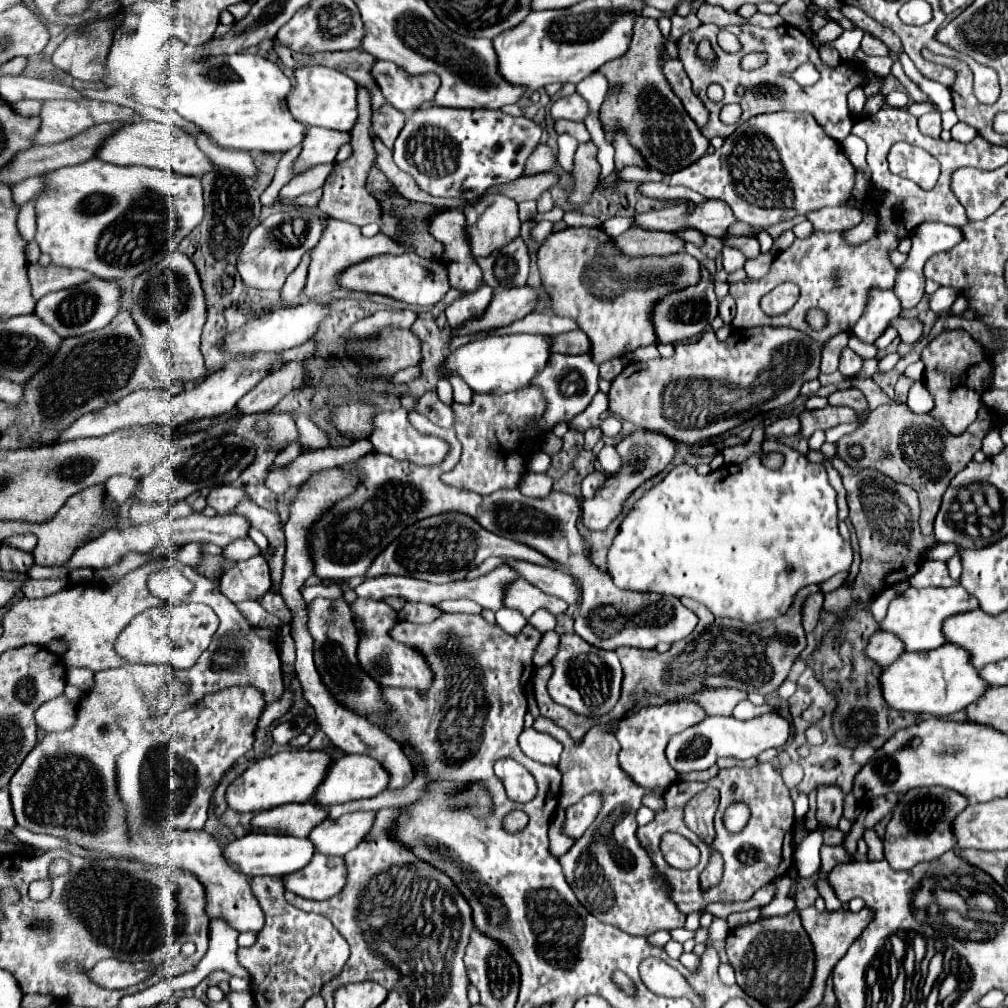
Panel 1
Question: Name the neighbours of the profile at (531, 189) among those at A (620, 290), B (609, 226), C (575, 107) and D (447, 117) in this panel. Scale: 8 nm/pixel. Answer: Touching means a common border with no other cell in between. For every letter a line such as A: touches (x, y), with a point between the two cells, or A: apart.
A: apart
B: apart
C: apart
D: touches (502, 184)

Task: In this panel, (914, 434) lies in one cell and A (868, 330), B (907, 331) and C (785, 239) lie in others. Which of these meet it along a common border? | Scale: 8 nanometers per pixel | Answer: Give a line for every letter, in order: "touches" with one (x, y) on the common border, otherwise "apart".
A: apart
B: apart
C: apart

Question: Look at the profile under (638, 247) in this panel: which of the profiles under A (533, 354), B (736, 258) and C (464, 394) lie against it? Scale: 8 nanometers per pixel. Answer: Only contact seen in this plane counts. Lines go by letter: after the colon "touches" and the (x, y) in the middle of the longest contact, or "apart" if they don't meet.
A: apart
B: apart
C: apart

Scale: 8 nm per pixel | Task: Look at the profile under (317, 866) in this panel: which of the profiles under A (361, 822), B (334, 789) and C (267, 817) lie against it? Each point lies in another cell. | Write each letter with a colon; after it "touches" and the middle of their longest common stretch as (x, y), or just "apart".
A: touches (329, 854)
B: apart
C: apart

